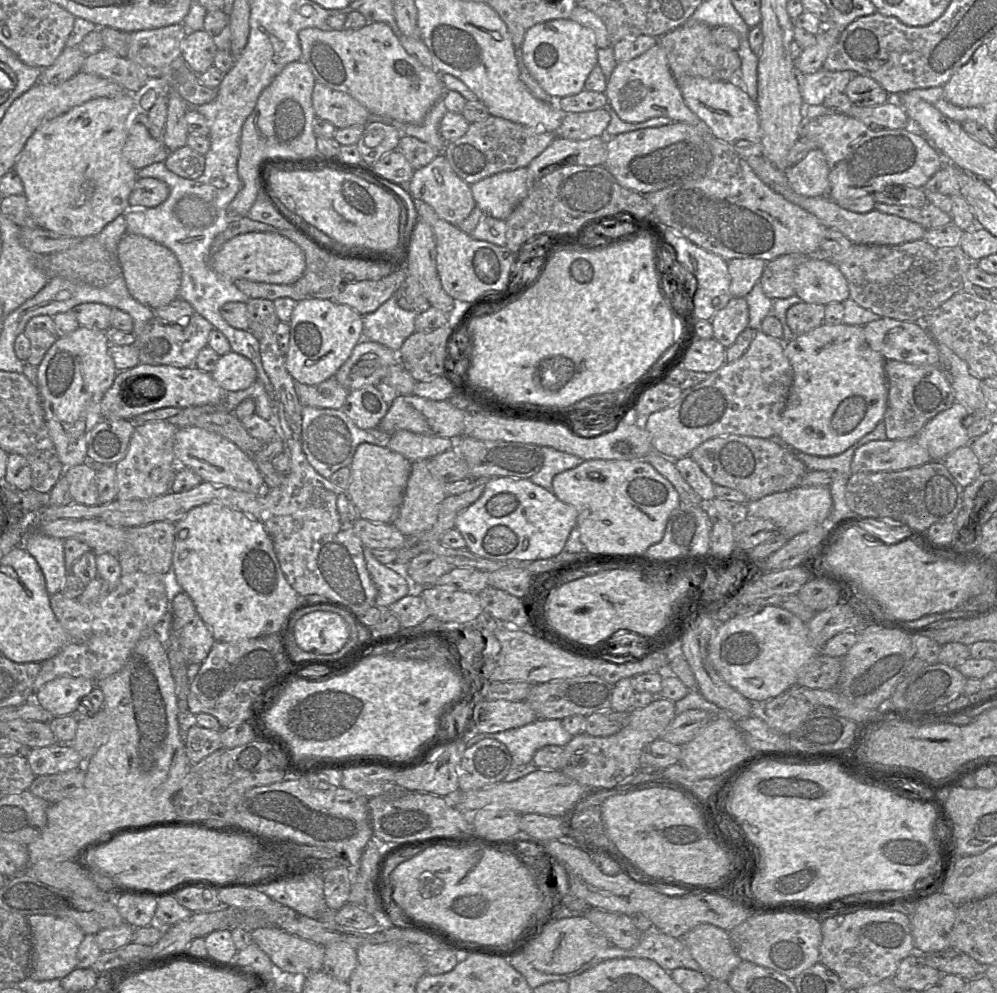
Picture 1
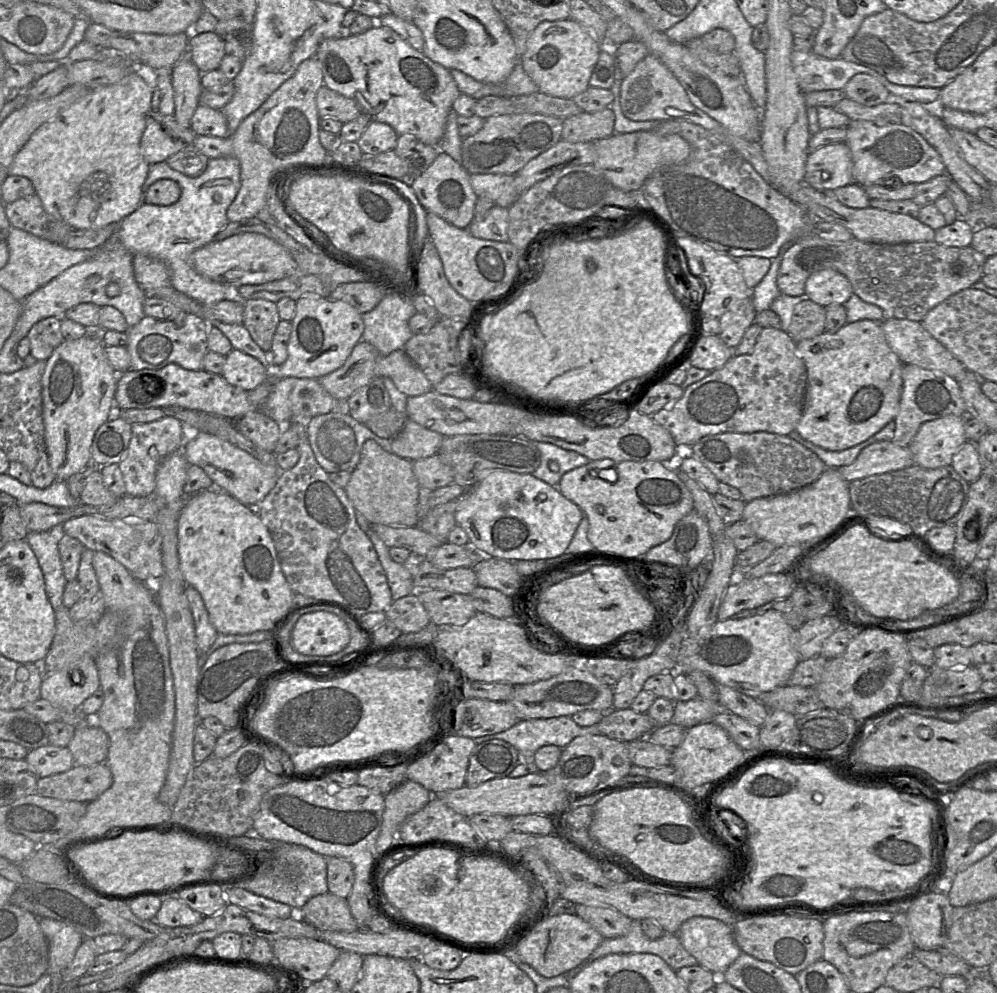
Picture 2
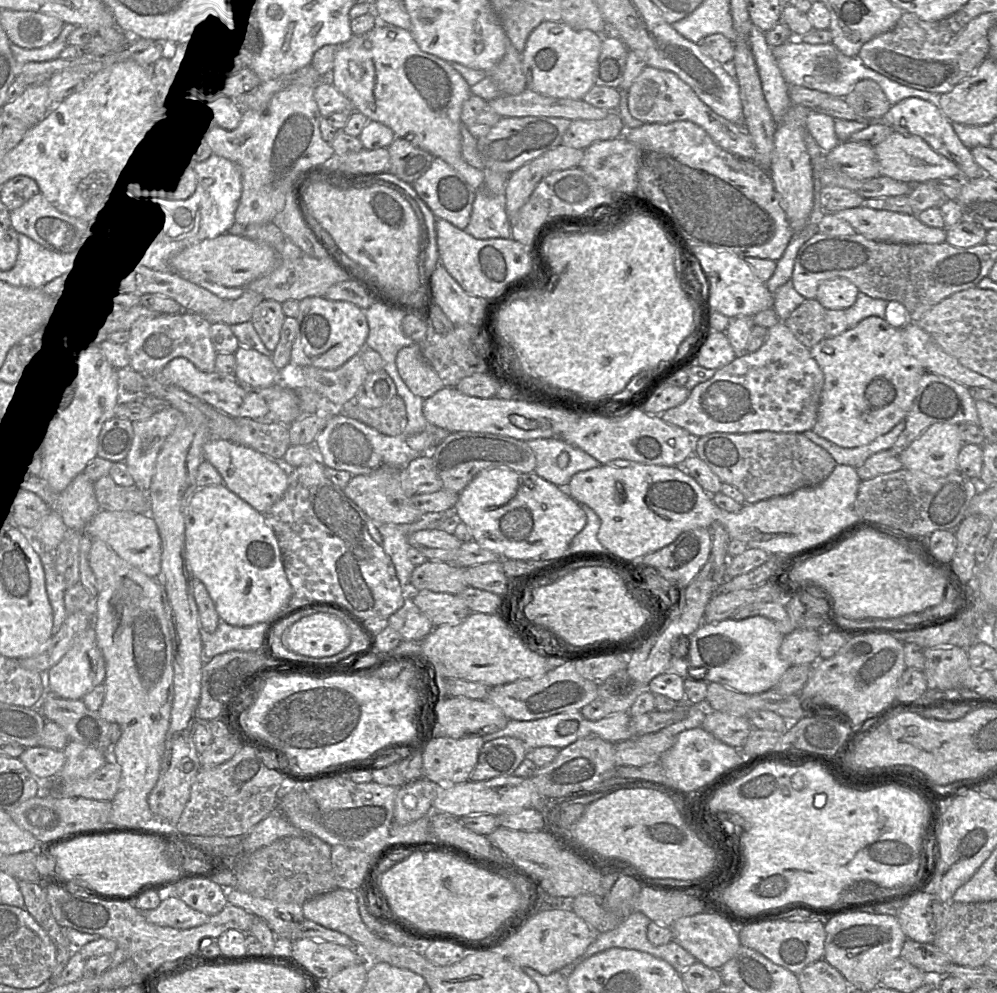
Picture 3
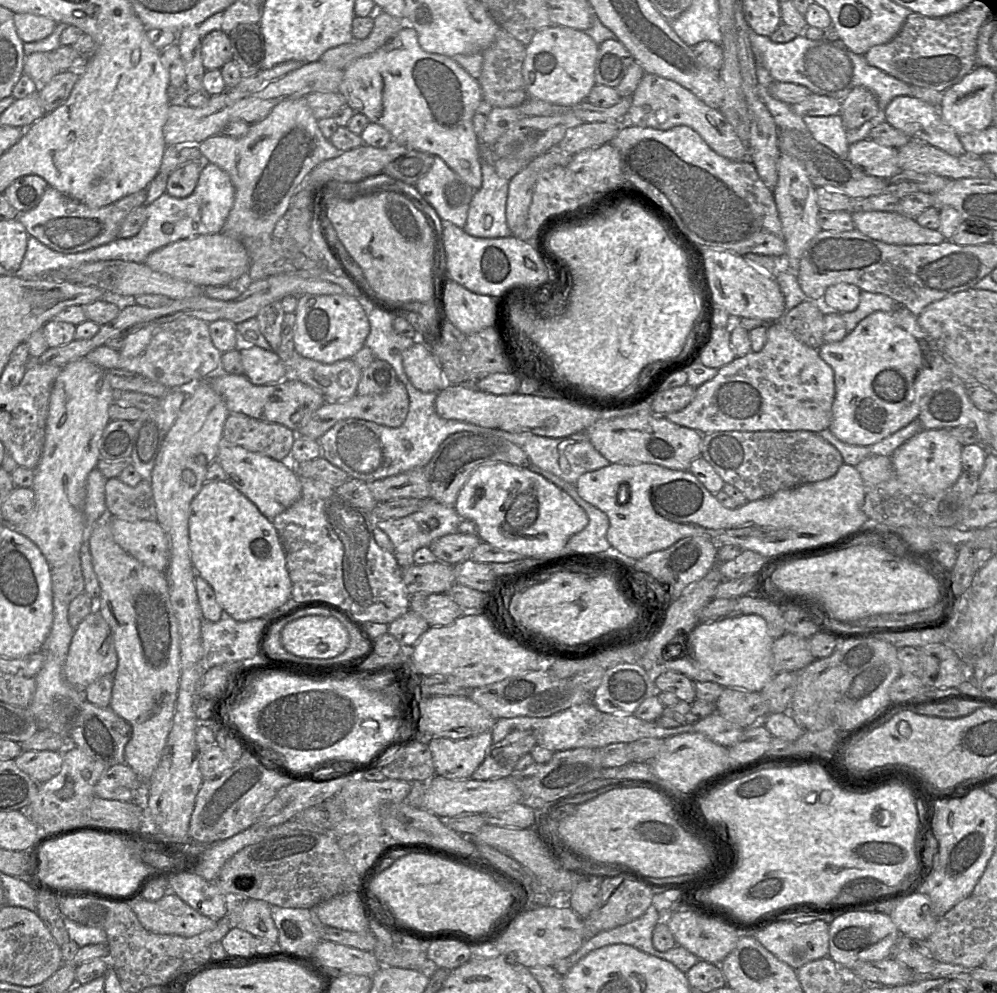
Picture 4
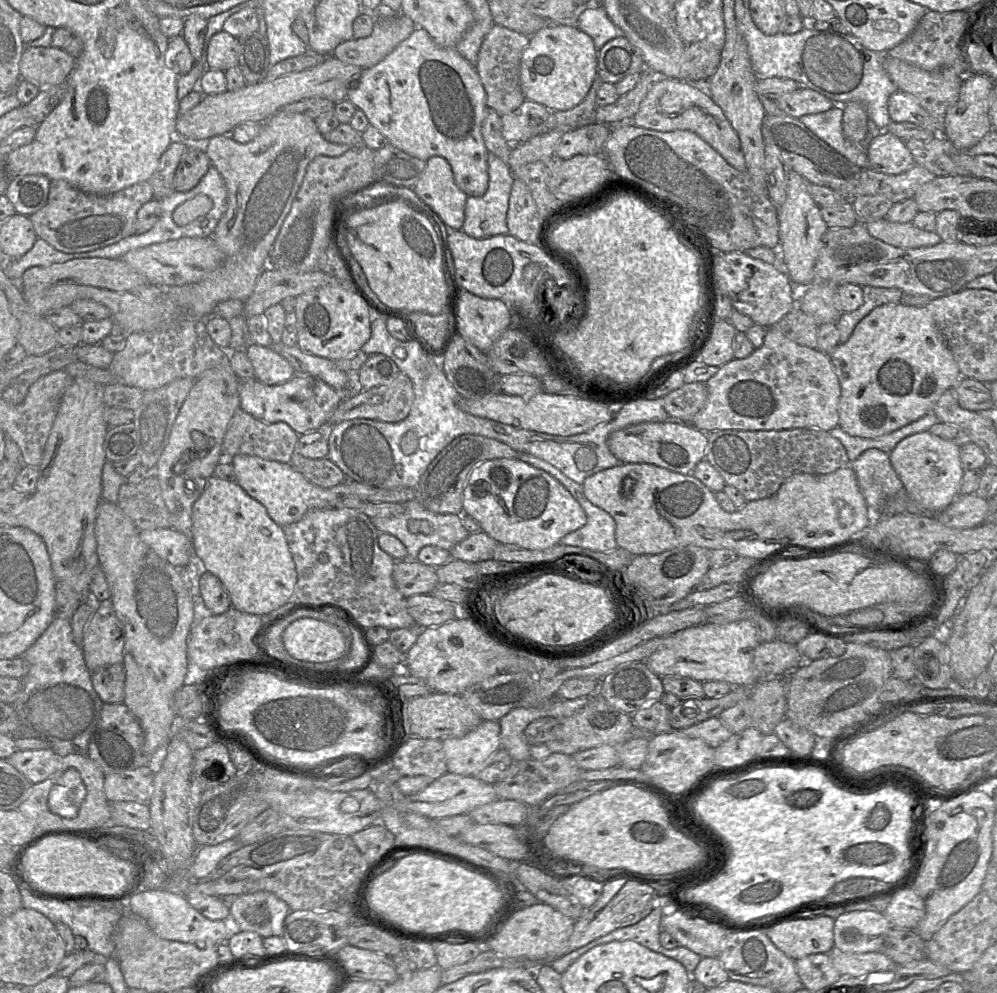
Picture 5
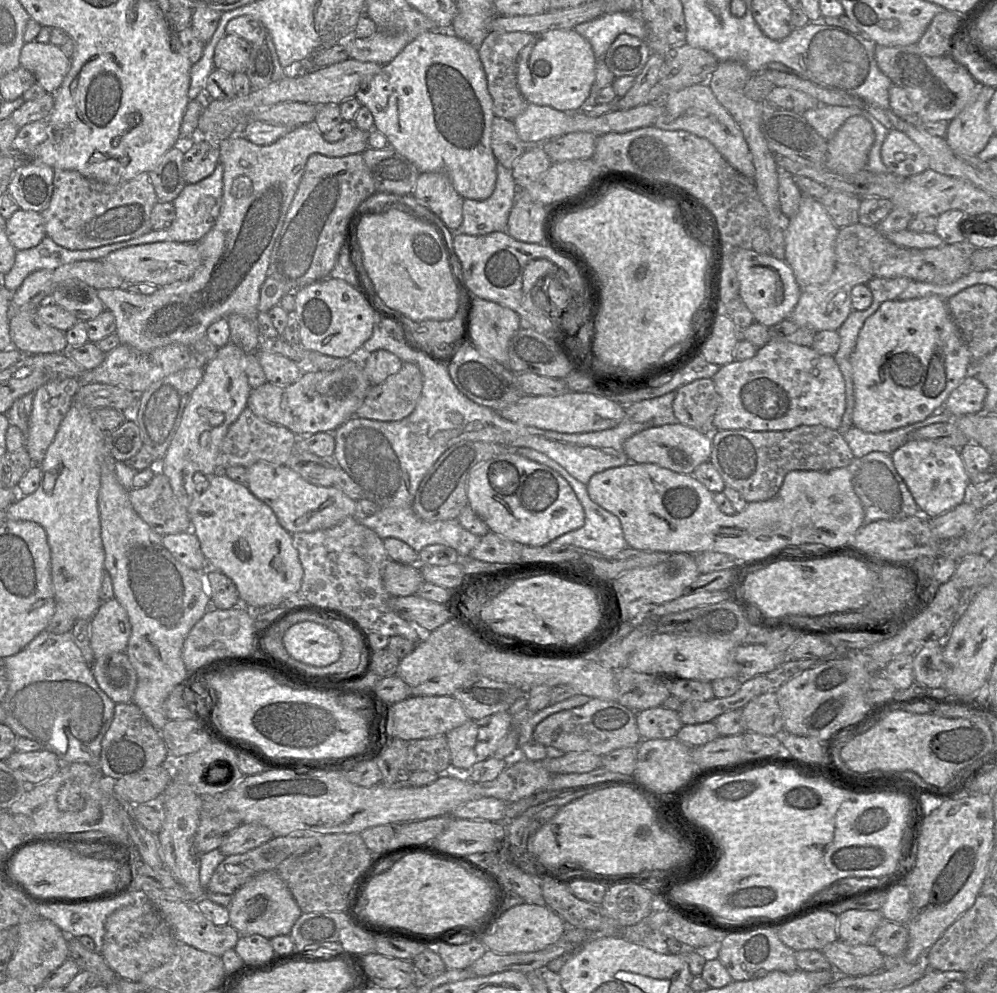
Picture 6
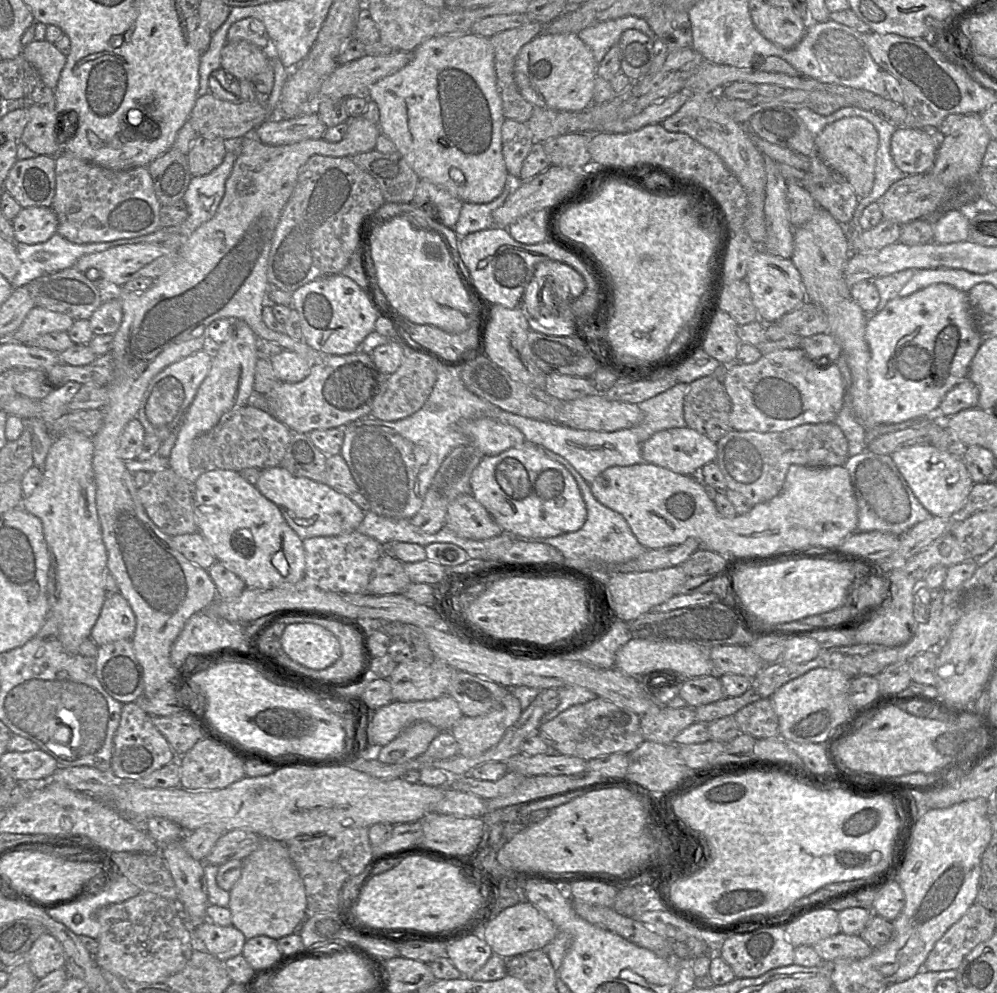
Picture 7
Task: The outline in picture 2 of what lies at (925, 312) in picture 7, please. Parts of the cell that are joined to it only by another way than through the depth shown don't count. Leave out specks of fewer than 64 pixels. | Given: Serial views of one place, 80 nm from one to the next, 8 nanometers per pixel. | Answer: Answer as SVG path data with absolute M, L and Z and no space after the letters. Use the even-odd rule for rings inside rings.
M870 319L858 320L853 323L846 323L837 332L830 333L825 331L816 337L796 343L797 356L804 362L807 372L807 387L804 395L803 413L795 429L803 439L828 451L842 451L864 442L881 430L886 424L893 421L899 410L899 401L903 384L903 362L889 346L881 322L882 321Z

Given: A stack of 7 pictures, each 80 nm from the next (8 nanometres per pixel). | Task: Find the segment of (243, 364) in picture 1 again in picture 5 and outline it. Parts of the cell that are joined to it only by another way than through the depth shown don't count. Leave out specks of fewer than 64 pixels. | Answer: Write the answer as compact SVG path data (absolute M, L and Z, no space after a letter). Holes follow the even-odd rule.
M250 344L245 353L253 365L255 379L263 384L277 385L295 376L288 361L269 347Z

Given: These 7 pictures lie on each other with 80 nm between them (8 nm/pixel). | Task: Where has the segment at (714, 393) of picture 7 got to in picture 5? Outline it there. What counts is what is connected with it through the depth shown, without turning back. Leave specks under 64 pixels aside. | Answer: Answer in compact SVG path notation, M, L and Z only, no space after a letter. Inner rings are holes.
M684 383L663 397L663 407L675 422L691 423L693 417L705 406L708 397L706 383Z

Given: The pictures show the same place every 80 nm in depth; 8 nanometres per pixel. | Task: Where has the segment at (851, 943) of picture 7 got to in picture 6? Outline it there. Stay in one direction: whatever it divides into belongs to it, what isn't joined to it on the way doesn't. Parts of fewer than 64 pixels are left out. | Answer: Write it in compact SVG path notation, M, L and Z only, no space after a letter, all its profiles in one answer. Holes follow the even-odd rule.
M838 939L821 951L839 974L865 976L884 966L884 955L872 944L851 945Z

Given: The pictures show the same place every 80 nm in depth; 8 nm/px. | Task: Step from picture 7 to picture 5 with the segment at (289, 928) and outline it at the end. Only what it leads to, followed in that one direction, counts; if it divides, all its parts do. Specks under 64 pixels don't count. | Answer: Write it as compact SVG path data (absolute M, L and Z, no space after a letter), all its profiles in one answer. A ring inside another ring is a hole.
M258 891L239 895L229 907L231 936L237 931L251 931L262 938L282 936L284 921L292 911L277 895Z

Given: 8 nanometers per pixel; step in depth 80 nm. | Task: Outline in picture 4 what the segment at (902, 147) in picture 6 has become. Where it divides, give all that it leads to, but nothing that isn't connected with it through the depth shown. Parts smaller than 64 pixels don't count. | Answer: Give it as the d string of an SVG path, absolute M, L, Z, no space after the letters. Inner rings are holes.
M871 139L851 144L847 159L867 175L883 179L892 177L900 171L897 149L880 145Z

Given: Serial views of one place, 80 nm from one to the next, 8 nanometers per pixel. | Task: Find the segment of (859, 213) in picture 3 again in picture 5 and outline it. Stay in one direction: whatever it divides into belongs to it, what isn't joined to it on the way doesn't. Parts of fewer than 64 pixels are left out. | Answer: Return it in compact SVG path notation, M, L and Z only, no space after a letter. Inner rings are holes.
M882 218L864 224L871 236L899 248L929 247L942 241L935 231L922 230L912 222L896 223Z

